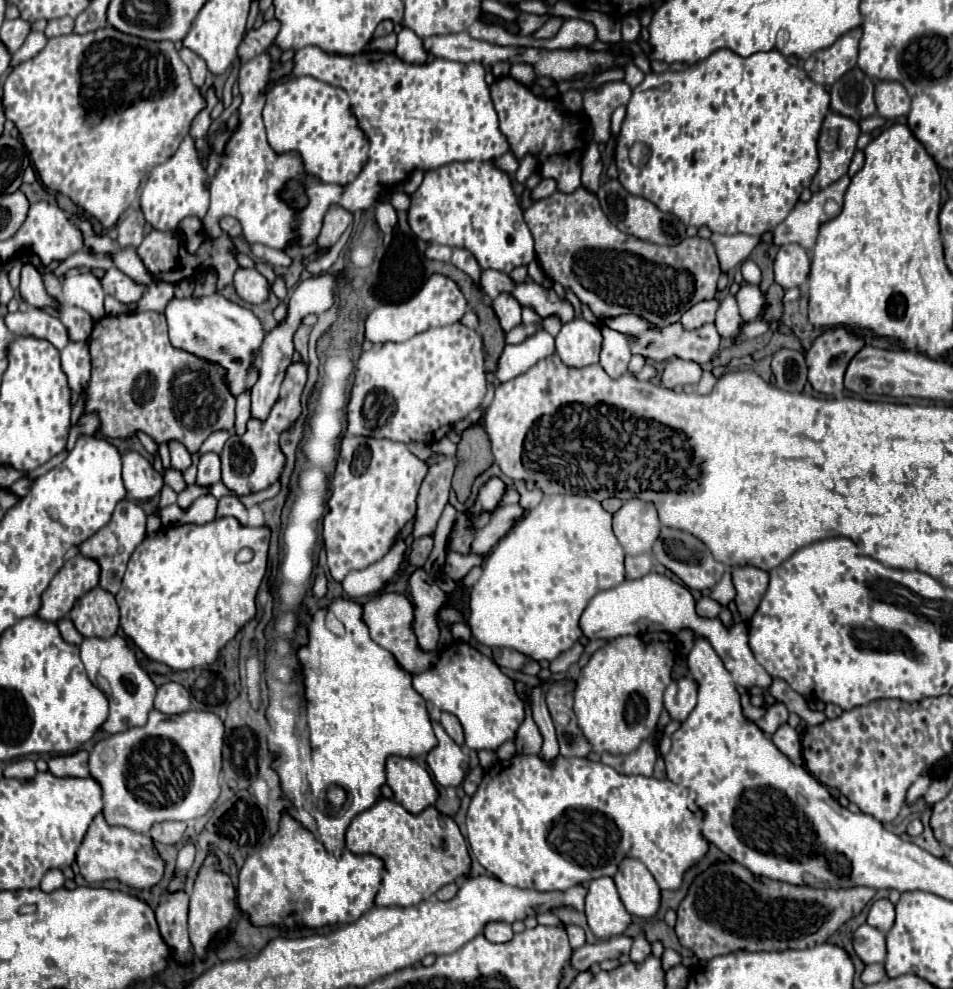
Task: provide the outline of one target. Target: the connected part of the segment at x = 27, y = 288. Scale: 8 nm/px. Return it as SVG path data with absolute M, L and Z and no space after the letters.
M26 264L26 266L22 268L20 296L22 296L22 300L24 300L28 306L38 308L38 310L42 310L42 308L56 308L56 310L58 310L58 308L60 308L60 306L58 306L58 300L52 298L52 296L46 292L46 288L44 288L44 284L42 284L42 276L34 270L32 264Z

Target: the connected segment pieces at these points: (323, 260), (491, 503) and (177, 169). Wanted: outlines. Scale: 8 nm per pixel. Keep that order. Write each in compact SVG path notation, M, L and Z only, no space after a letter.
M351 224L348 229L341 236L339 241L332 247L332 250L328 252L328 254L324 254L324 256L320 256L318 260L314 260L312 264L310 264L310 272L316 276L316 274L324 274L324 272L328 272L330 270L330 266L336 262L339 257L341 251L346 247L348 239L351 236L353 231L353 224Z
M492 478L488 484L484 484L480 488L480 498L478 498L472 514L478 516L484 510L494 510L494 506L500 502L502 494L504 494L504 482L498 480L498 478Z
M186 136L180 148L176 150L176 154L164 164L152 168L148 174L148 180L142 188L142 212L146 216L146 222L156 230L166 232L178 228L178 224L188 216L196 216L198 220L204 220L210 204L208 186L210 186L210 176L196 150L194 138Z

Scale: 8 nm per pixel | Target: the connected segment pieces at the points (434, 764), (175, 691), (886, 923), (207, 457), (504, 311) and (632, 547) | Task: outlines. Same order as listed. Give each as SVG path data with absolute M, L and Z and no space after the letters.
M434 722L434 732L438 738L438 746L428 754L428 766L436 778L436 782L444 788L448 786L460 786L468 766L470 766L470 758L464 752L462 746L458 746L446 732L444 728Z
M168 682L158 688L154 708L166 716L176 716L190 710L190 696L184 686L176 682Z
M876 900L868 912L868 924L888 932L894 926L894 904L890 900Z
M206 452L198 460L198 474L196 474L196 486L212 486L220 482L220 456L214 452Z
M500 294L500 296L496 296L492 300L492 308L494 308L494 312L496 312L496 316L498 316L504 332L508 332L514 326L522 324L522 320L520 320L522 306L518 304L518 300L512 294Z
M628 500L614 514L614 534L628 556L648 552L660 534L658 512L642 500Z

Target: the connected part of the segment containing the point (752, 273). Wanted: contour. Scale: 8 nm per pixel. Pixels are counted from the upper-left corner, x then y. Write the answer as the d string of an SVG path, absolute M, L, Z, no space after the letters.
M748 259L742 264L741 272L743 279L746 282L754 285L760 285L762 274L759 267L752 262L752 260Z

